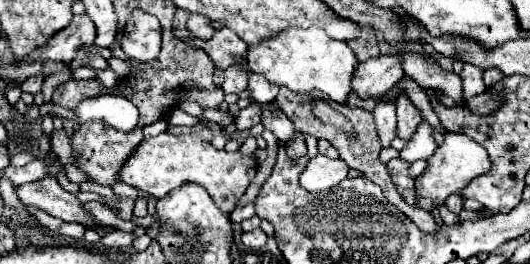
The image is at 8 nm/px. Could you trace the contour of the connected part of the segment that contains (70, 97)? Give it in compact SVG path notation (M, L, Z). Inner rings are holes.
M68 79L64 83L60 83L52 95L52 103L66 107L66 109L76 109L80 105L80 101L94 97L92 93L96 89L102 89L100 83L96 81L76 81L76 79Z

